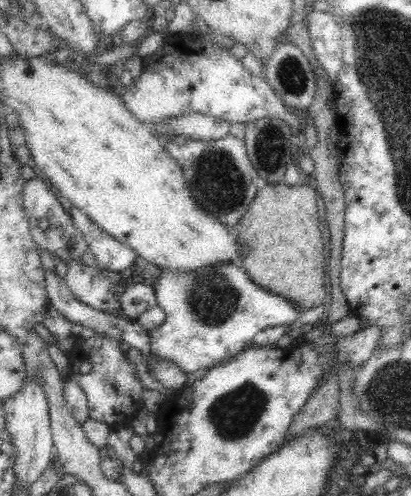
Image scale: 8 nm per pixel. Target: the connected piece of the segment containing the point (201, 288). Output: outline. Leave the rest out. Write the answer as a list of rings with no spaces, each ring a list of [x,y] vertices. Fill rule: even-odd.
[[[225,263],[225,267],[217,265],[189,273],[161,269],[159,278],[154,281],[152,287],[156,303],[163,308],[165,321],[159,327],[149,330],[152,357],[161,361],[172,361],[186,374],[193,373],[197,369],[213,368],[245,350],[252,344],[256,333],[277,325],[290,326],[297,320],[302,312],[297,308],[297,304],[293,304],[285,296],[261,288],[245,273],[244,269],[229,263]]]

